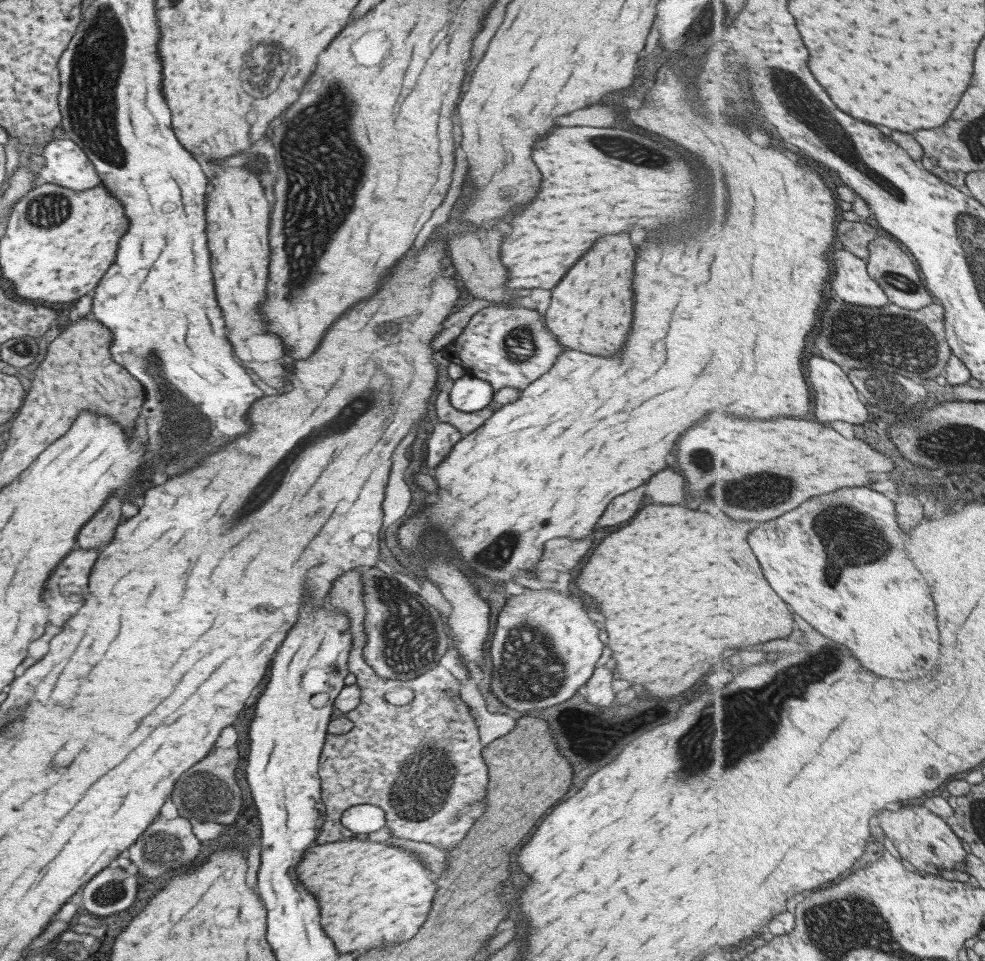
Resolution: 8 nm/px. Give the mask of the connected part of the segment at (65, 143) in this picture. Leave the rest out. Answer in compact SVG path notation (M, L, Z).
M53 139L41 152L45 163L35 172L33 187L56 184L69 190L89 190L100 184L94 166L71 140Z

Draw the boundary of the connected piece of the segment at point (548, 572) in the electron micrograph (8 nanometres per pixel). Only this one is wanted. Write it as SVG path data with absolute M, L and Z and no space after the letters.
M559 537L555 540L547 540L543 545L541 560L533 569L535 580L555 581L561 572L574 573L583 563L583 556L589 554L591 546L593 546L591 538L565 540Z

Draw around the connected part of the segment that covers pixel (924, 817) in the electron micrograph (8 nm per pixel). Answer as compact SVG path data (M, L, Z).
M924 804L885 808L878 816L877 828L879 834L890 839L902 858L919 871L931 870L931 866L939 866L942 870L960 870L968 858L967 850L961 844L962 838L952 829L947 819L935 814Z

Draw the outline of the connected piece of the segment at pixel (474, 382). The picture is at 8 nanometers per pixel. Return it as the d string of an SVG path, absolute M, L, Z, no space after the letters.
M465 373L451 384L448 403L464 413L475 412L491 402L492 393L489 381Z

